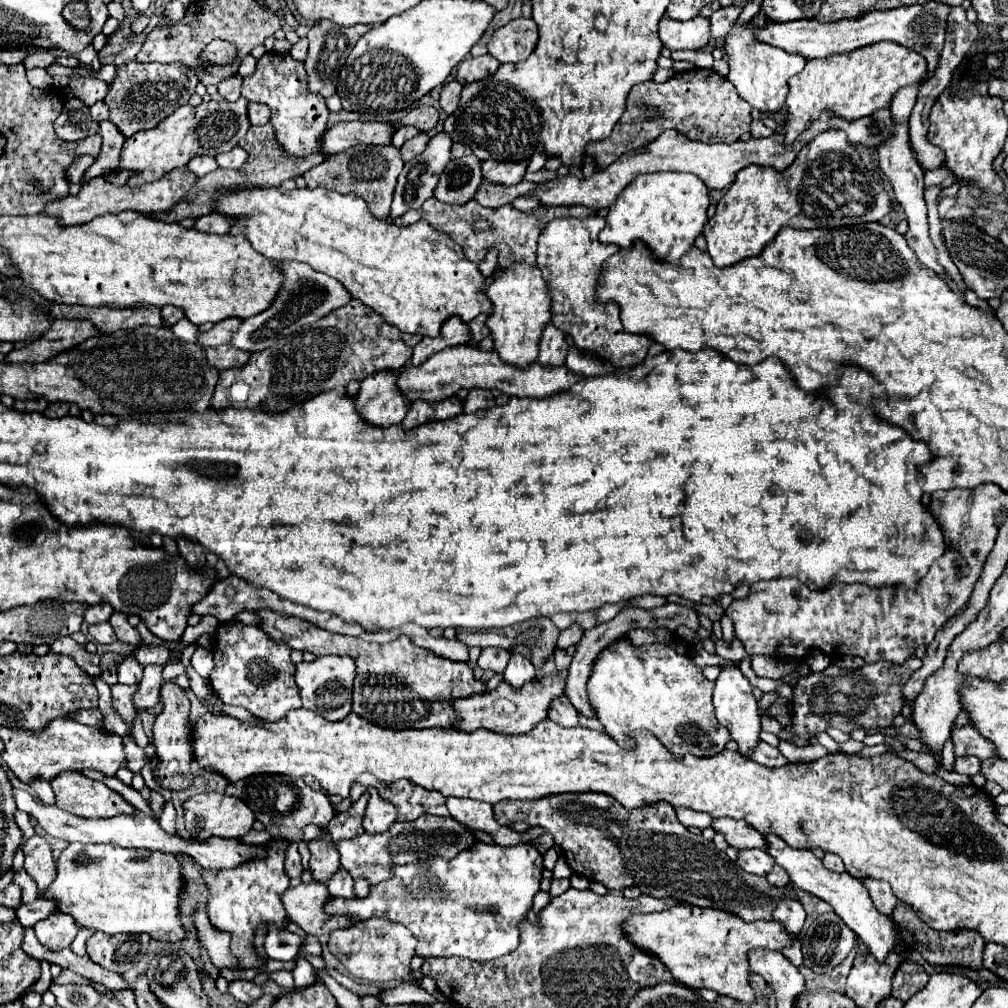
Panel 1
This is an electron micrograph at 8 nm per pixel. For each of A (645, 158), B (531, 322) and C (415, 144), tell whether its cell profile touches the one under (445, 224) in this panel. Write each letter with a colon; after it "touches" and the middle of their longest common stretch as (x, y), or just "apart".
A: touches (571, 205)
B: touches (517, 262)
C: apart

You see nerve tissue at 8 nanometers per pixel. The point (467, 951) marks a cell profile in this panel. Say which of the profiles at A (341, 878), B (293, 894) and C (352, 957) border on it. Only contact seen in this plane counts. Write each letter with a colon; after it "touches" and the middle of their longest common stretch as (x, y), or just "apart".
A: touches (344, 898)
B: touches (337, 913)
C: touches (394, 922)

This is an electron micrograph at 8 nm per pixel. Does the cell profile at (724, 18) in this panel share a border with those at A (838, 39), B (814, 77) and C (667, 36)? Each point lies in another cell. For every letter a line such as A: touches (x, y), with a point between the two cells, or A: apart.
A: apart
B: apart
C: touches (709, 29)

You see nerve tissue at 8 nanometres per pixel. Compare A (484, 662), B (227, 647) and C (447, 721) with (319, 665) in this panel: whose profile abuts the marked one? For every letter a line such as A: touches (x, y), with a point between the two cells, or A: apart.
A: apart
B: touches (297, 686)
C: touches (355, 671)

